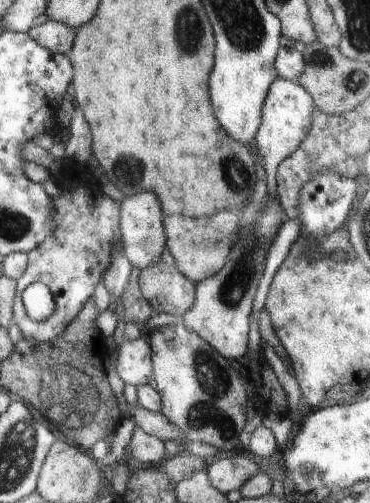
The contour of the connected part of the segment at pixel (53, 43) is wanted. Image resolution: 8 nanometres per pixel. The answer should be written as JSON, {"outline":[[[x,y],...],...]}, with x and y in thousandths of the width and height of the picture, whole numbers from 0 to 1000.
{"outline":[[[132,38],[122,48],[111,48],[111,52],[95,50],[78,64],[89,80],[119,89],[138,103],[181,111],[197,107],[208,66],[184,48],[170,48],[170,44],[154,44],[154,40],[143,38]]]}

